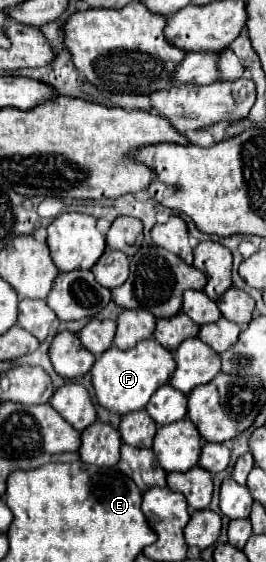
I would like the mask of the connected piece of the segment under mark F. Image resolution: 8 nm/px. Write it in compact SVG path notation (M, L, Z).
M155 339L139 341L133 349L121 351L119 347L107 349L103 355L97 357L91 369L91 383L95 389L97 403L109 409L111 413L125 415L131 411L141 411L149 403L155 389L165 385L175 371L173 353L159 345Z

